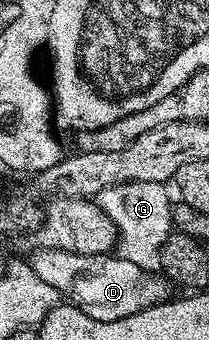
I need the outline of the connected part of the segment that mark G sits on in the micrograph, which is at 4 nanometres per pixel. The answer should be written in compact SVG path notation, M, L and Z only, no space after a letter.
M135 181L105 187L97 196L97 204L112 219L118 232L117 251L120 258L131 261L148 271L157 271L161 265L164 241L172 234L172 204L168 186L161 182Z

